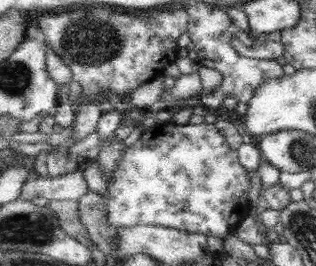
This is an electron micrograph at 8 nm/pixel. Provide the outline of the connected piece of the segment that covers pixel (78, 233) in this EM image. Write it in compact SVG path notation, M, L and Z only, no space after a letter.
M48 200L47 206L58 215L60 225L66 233L70 234L82 244L92 248L92 240L88 229L81 221L79 213L79 201L77 200Z

